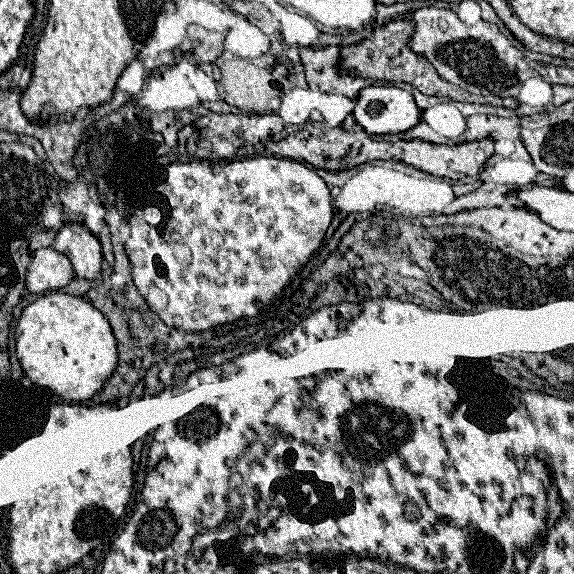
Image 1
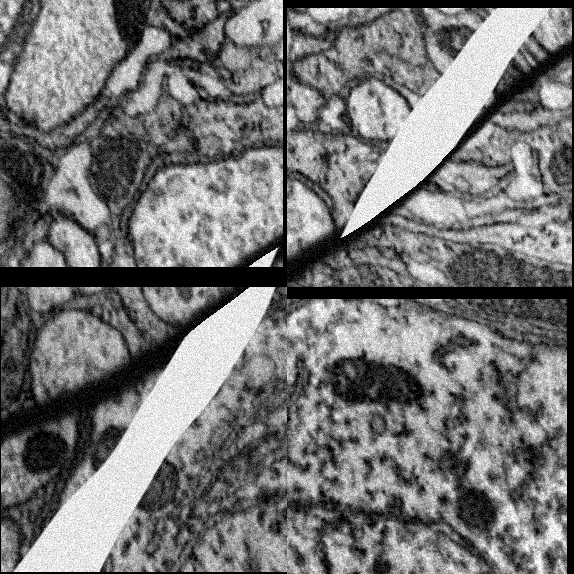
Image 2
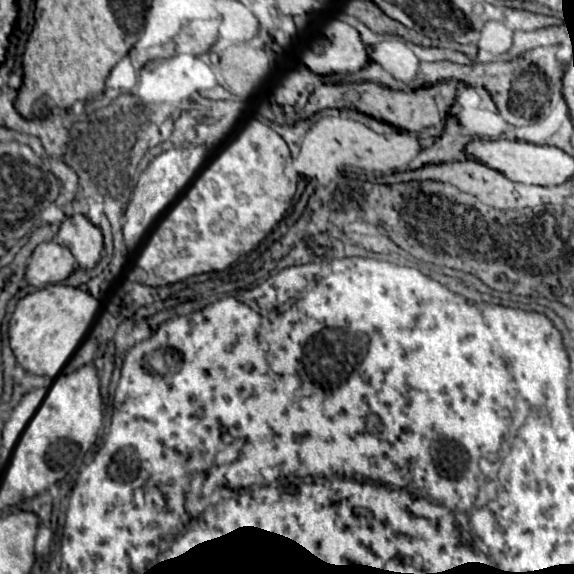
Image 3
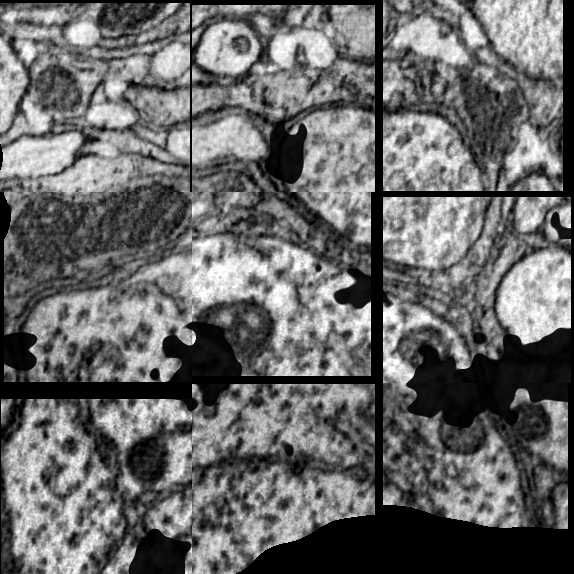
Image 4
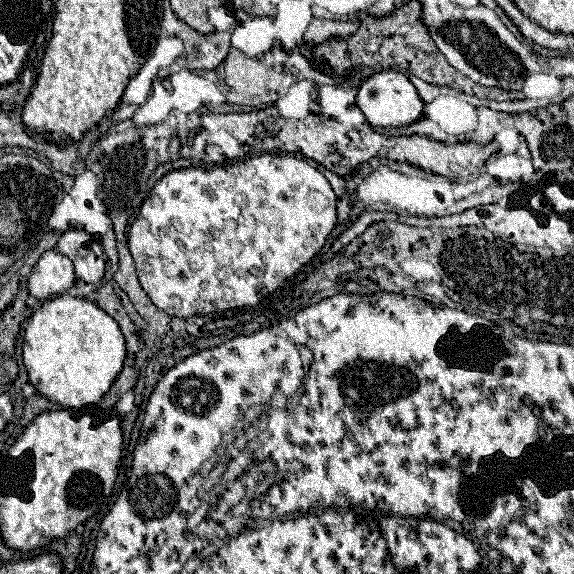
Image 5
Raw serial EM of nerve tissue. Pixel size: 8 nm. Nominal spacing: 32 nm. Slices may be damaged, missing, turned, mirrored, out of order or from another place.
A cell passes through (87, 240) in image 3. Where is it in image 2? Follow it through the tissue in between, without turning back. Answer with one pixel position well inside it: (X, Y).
(80, 248)

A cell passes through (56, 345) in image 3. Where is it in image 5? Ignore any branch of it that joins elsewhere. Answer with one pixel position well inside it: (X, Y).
(73, 350)

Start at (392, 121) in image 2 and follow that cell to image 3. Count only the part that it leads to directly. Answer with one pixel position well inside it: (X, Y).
(325, 44)

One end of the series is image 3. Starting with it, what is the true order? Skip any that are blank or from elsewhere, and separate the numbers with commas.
3, 1, 4, 5, 2

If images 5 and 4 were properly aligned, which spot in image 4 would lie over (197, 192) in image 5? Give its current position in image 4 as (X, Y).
(414, 139)

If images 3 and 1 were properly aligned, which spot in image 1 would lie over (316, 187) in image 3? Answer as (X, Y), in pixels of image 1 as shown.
(350, 223)

